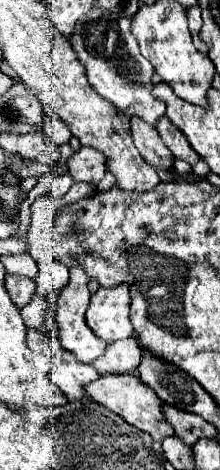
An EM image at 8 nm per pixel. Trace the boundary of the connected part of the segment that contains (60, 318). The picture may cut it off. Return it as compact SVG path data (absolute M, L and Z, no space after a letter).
M71 266L69 268L69 284L57 296L53 296L51 320L55 322L55 328L57 328L55 336L61 340L61 346L65 350L69 350L79 362L91 364L95 358L99 358L99 354L103 354L107 344L99 342L99 338L95 338L91 334L91 328L85 324L85 308L87 308L87 302L91 296L87 290L87 284L89 284L89 276L83 270L83 266Z

